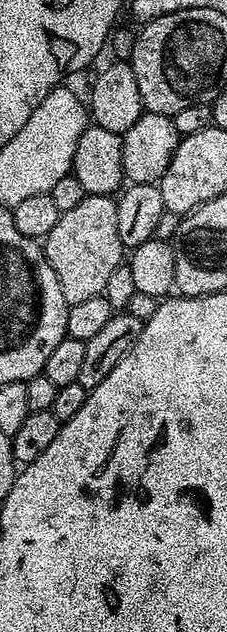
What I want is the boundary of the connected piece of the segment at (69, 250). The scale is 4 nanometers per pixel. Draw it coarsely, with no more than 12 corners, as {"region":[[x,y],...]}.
{"region":[[85,195],[42,246],[69,305],[126,259],[116,199]]}

